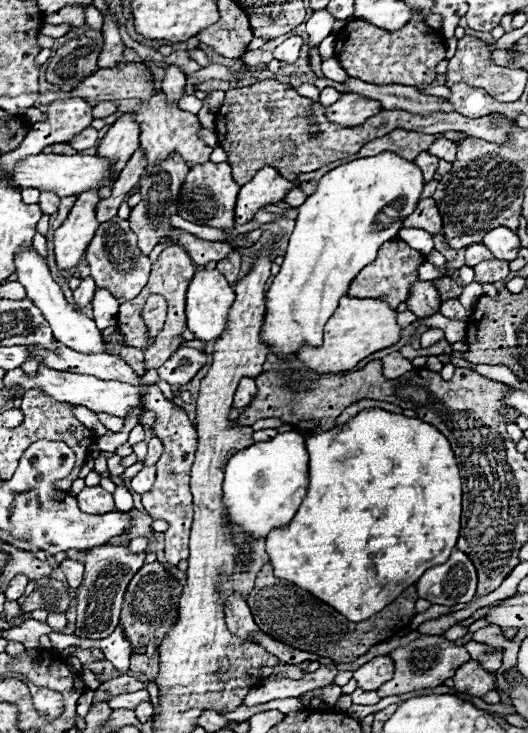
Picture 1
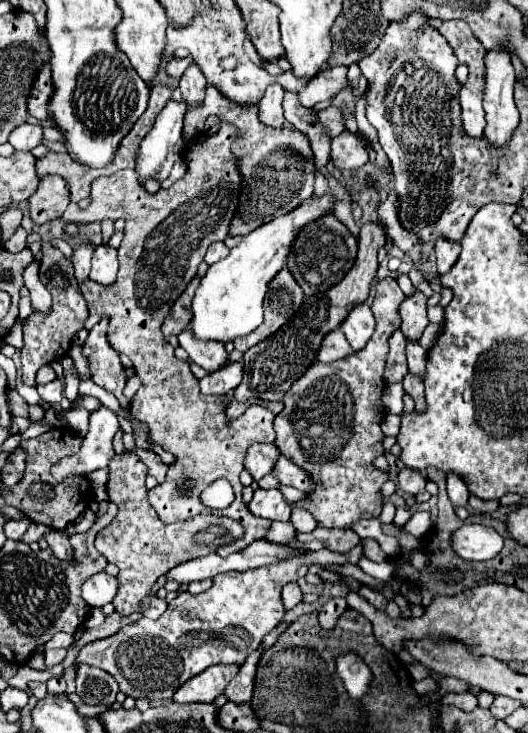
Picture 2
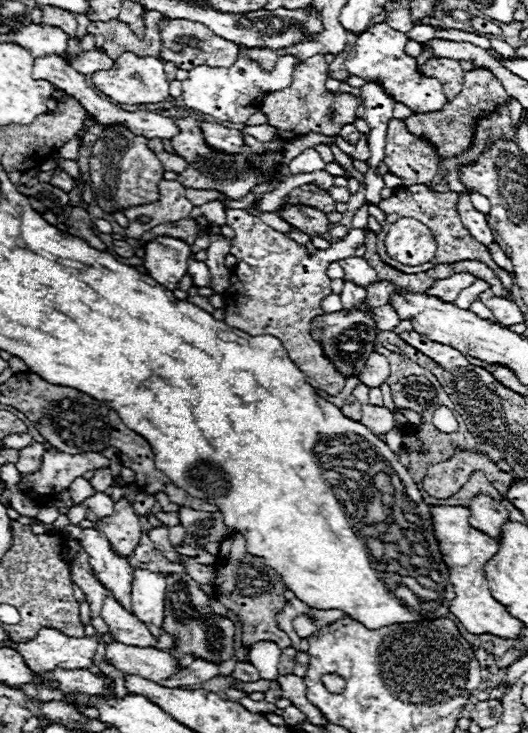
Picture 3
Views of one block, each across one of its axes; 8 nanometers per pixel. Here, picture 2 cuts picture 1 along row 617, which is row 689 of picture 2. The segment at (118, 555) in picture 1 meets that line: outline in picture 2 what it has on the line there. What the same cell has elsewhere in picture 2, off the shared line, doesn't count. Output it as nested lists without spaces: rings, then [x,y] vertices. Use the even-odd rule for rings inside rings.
[[[78,666],[76,676],[76,692],[86,704],[104,704],[112,706],[116,702],[118,684],[116,680],[104,672],[102,668]]]

